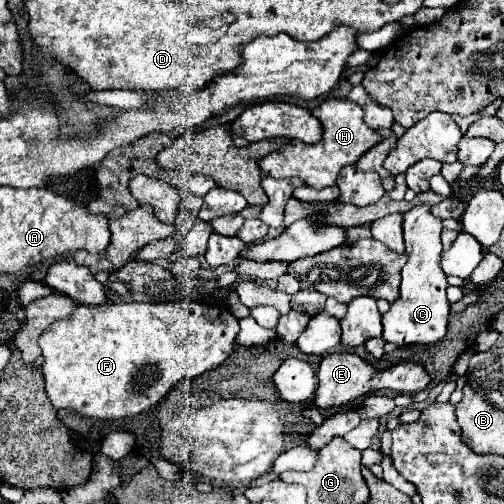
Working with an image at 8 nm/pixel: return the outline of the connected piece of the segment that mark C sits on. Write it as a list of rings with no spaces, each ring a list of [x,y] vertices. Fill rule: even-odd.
[[[428,204],[414,206],[404,214],[404,240],[406,240],[406,254],[408,262],[402,268],[402,284],[400,296],[392,302],[390,310],[382,316],[382,338],[384,342],[392,344],[410,344],[410,338],[422,338],[422,342],[438,342],[446,334],[450,302],[446,298],[446,274],[440,268],[442,258],[442,218],[436,218]]]

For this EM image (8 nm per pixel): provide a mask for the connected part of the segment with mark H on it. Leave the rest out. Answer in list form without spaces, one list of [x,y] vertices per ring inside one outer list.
[[[346,98],[342,100],[324,100],[318,108],[312,110],[312,114],[322,122],[324,126],[324,136],[318,144],[304,144],[300,140],[290,140],[272,154],[260,158],[260,170],[266,176],[272,178],[286,178],[286,176],[296,176],[304,180],[306,186],[310,188],[326,188],[334,186],[340,170],[344,166],[352,166],[358,162],[362,154],[366,154],[372,146],[380,142],[380,136],[368,128],[362,120],[362,110],[360,106],[348,102]]]

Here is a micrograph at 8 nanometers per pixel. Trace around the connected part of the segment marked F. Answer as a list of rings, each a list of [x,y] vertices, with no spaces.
[[[78,304],[72,318],[56,320],[38,338],[44,358],[46,394],[56,410],[68,408],[92,418],[128,418],[156,406],[176,382],[220,366],[230,356],[236,334],[238,320],[226,308],[212,304]]]

